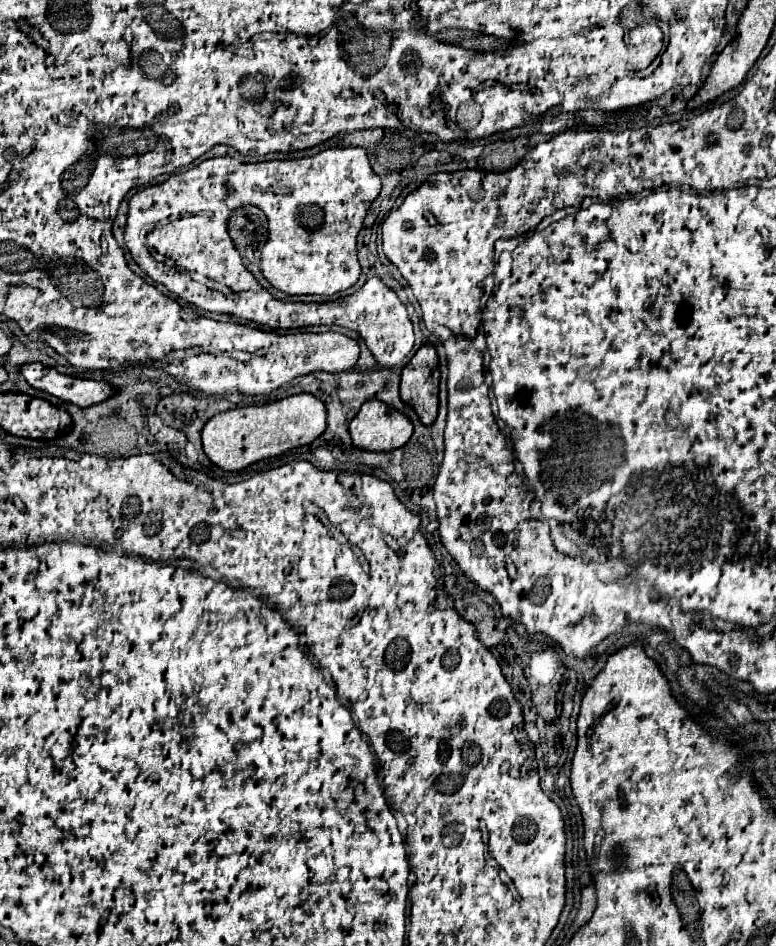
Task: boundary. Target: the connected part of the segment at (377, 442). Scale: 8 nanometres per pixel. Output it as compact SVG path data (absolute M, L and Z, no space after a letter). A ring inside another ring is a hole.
M379 400L361 406L349 424L353 446L369 452L391 452L407 444L413 426L399 410Z

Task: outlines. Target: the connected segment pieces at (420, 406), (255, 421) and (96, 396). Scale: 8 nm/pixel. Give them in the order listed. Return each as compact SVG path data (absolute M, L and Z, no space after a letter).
M431 344L417 350L411 362L401 372L401 400L415 410L423 426L431 426L437 418L439 370L437 354Z
M297 394L265 406L245 406L213 416L201 432L203 452L221 470L243 470L259 460L311 444L327 428L327 412L313 394Z
M25 364L19 366L23 378L37 390L47 392L63 402L75 404L79 408L103 402L113 394L113 388L95 380L81 380L59 374L55 368L47 368L43 364Z

